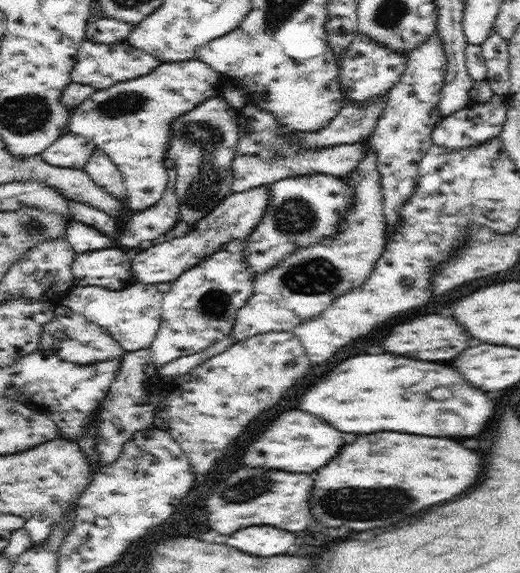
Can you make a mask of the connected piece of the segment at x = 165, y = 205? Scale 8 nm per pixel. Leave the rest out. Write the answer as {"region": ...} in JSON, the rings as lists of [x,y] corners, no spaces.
{"region":[[[164,161],[168,169],[168,189],[162,195],[162,199],[152,205],[146,211],[134,213],[130,221],[120,225],[120,243],[124,249],[138,253],[146,249],[152,243],[158,243],[168,237],[168,233],[174,229],[174,225],[180,219],[180,205],[176,197],[176,163],[174,161]]]}

